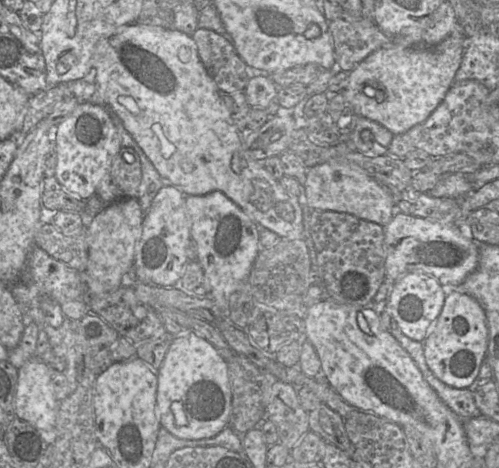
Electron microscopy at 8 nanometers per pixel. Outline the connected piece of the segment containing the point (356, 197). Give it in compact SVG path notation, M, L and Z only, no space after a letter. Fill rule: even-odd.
M330 160L308 168L303 189L311 209L348 213L382 227L399 212L384 186L363 169L345 160Z

